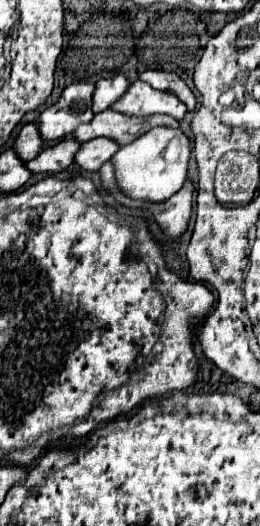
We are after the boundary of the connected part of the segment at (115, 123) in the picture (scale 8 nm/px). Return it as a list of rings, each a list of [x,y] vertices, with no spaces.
[[[108,108],[100,114],[96,114],[92,118],[92,122],[78,126],[70,134],[70,138],[74,138],[76,142],[82,144],[82,142],[88,142],[92,138],[104,136],[104,138],[112,138],[114,142],[118,142],[118,146],[126,146],[156,126],[178,128],[178,120],[172,116],[160,116],[160,114],[146,116],[146,118],[126,116],[126,114],[118,114],[118,112]]]

